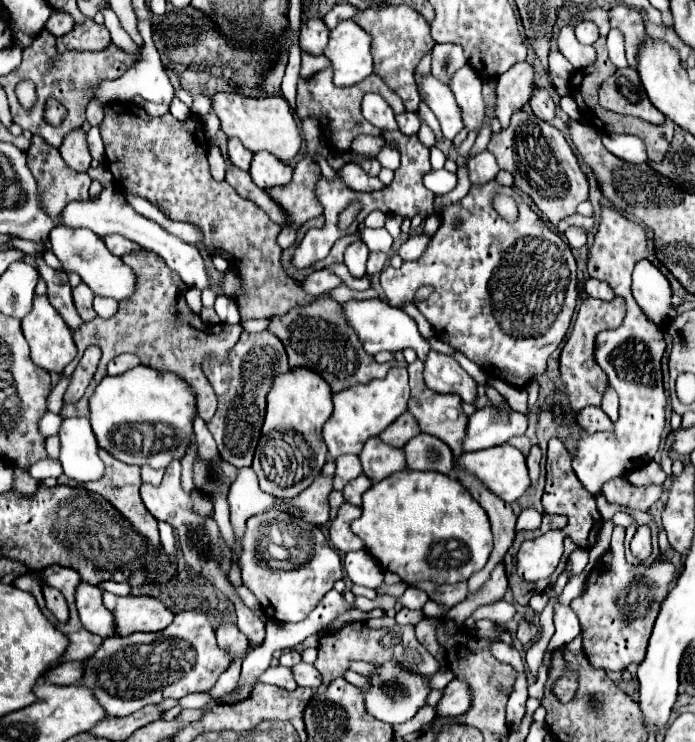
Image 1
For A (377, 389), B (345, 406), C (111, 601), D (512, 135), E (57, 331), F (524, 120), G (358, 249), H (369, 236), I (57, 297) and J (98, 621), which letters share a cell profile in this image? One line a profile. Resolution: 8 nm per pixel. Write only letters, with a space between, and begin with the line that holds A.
A B
C
D F
E
G
H
I
J

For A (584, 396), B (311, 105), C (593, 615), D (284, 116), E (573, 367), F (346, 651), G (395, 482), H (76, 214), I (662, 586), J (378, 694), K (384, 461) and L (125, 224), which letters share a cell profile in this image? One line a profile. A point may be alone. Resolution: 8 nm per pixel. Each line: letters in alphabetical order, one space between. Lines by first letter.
A E
B
C I
D
F
G
H L
J
K

